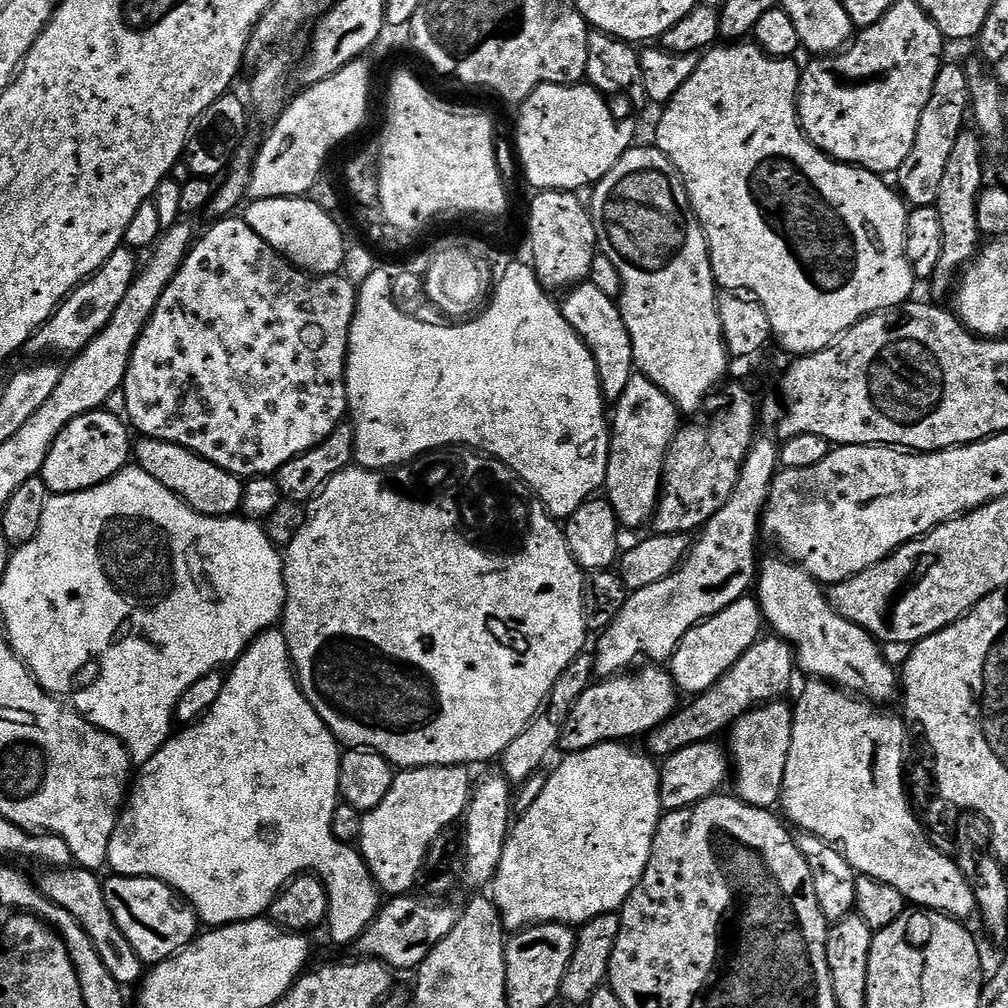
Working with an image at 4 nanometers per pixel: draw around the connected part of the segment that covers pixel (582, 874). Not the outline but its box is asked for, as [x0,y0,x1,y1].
[490,742,662,930]

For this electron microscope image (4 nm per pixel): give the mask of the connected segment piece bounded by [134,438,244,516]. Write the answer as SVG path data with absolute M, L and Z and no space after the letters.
M137 439L134 444L134 464L141 468L154 482L162 482L167 489L187 502L196 512L203 516L233 515L241 509L244 496L243 481L212 462L194 454L186 447L165 440Z

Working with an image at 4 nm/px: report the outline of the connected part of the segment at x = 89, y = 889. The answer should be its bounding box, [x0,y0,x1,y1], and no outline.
[35,866,146,986]

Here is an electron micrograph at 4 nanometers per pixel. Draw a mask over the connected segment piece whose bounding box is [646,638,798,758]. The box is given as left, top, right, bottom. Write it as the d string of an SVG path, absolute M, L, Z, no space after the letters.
M761 638L750 646L750 650L746 650L742 654L742 658L738 658L738 662L734 662L734 666L729 668L726 675L714 685L708 692L701 692L688 705L681 707L673 712L671 718L665 724L658 724L651 732L647 733L648 740L647 751L656 758L667 758L675 754L678 750L682 750L691 744L702 744L713 739L715 732L722 728L727 729L735 723L739 716L745 716L751 708L759 708L760 705L769 703L787 697L788 687L792 684L792 671L797 671L795 655L792 651L792 645L787 644L785 640L779 638Z

